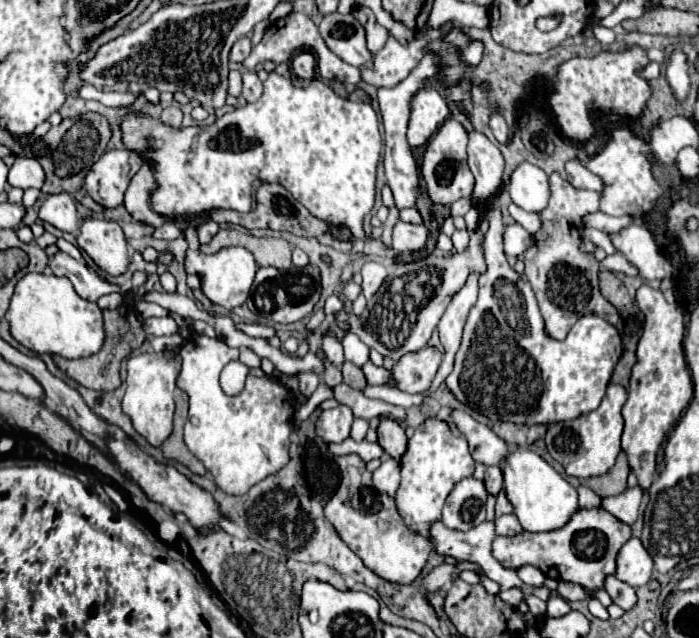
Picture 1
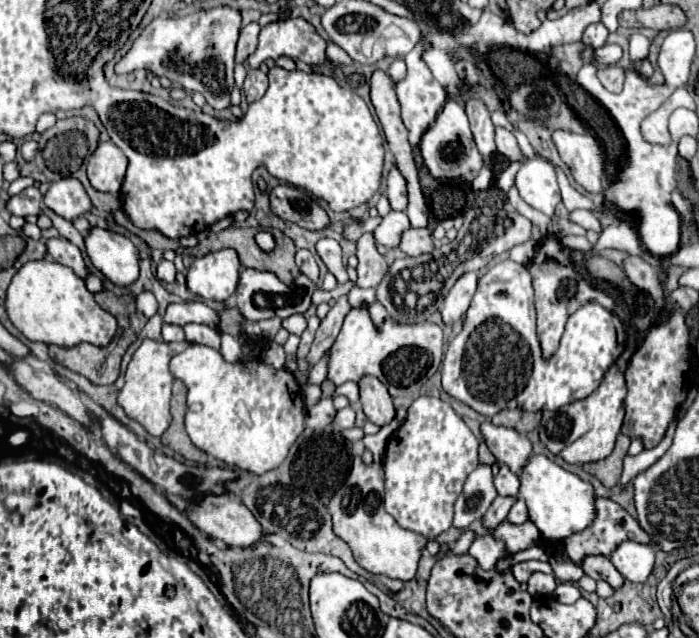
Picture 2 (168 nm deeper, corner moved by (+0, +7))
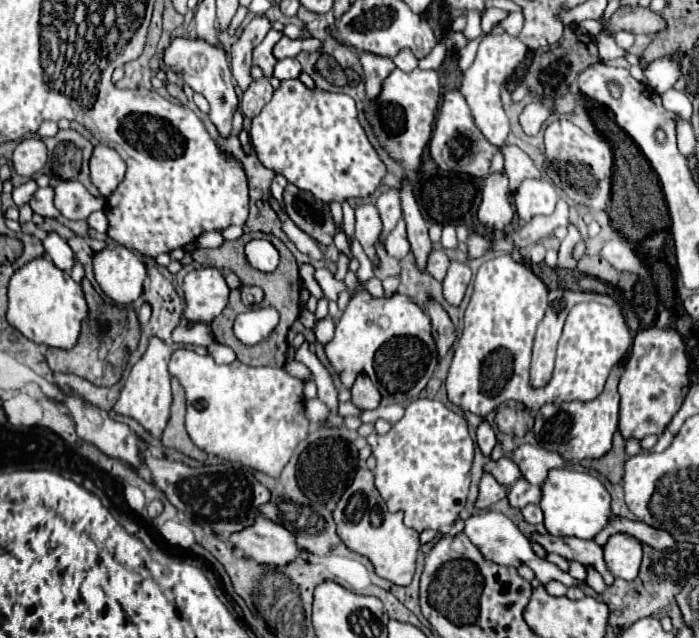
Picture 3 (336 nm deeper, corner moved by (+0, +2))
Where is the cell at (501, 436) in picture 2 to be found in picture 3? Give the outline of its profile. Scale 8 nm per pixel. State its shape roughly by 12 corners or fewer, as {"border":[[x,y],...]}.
{"border":[[522,444],[510,458],[530,484],[544,482],[550,468],[562,468],[560,454]]}

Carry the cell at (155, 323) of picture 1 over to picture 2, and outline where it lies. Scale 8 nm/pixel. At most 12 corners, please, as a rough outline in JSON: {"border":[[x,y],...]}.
{"border":[[202,301],[174,303],[164,323],[218,325],[218,313]]}

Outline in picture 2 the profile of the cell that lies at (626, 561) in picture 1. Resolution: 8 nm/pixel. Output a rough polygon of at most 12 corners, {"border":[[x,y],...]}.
{"border":[[624,541],[610,561],[624,579],[644,583],[654,549]]}

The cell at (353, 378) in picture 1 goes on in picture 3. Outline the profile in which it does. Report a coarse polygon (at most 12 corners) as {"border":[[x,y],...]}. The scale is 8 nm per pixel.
{"border":[[366,374],[352,386],[352,404],[376,410],[380,392]]}

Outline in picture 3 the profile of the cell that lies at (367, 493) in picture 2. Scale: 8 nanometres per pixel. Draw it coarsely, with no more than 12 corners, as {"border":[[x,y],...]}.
{"border":[[368,468],[332,514],[380,578],[408,586],[418,532],[390,514]]}

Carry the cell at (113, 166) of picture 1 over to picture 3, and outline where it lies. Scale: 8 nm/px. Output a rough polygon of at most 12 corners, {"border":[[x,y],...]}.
{"border":[[102,144],[90,158],[90,178],[104,198],[124,178],[126,164]]}

